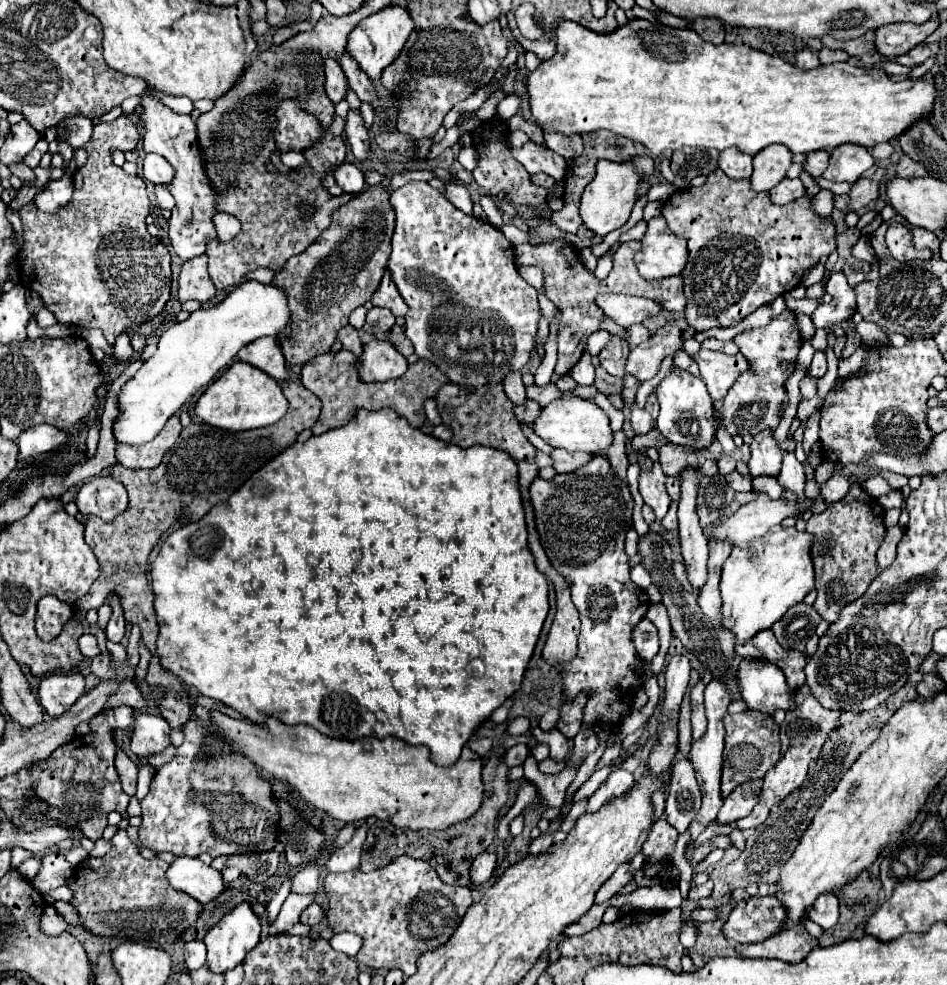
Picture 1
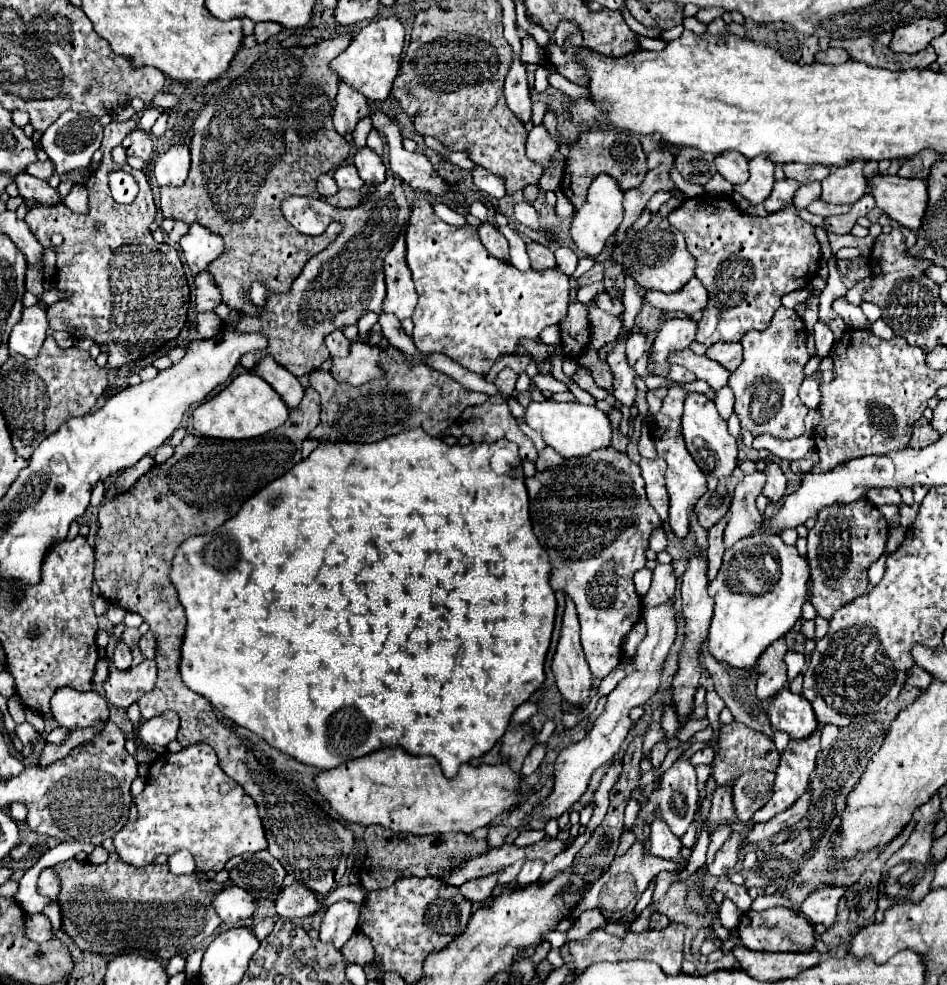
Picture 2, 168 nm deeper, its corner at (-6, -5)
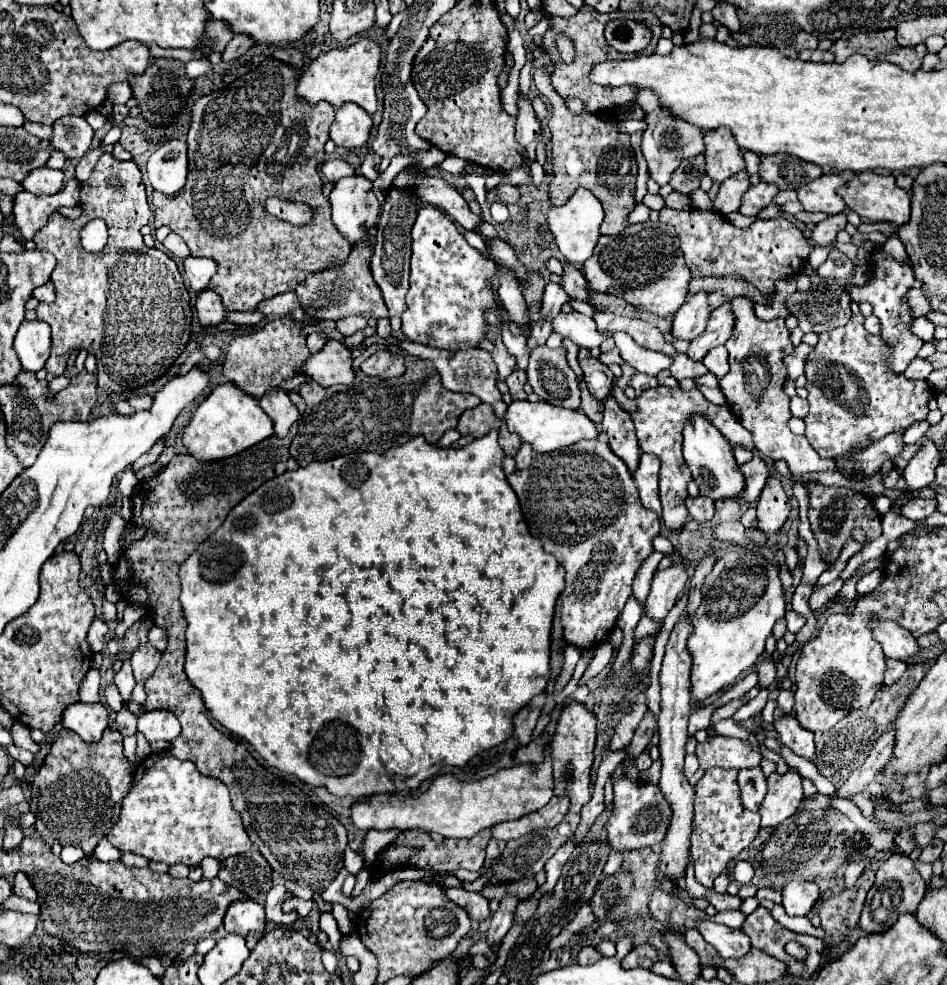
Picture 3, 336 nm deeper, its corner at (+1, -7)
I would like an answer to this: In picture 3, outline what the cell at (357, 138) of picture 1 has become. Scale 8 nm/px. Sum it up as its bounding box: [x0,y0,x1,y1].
[329,176,381,246]

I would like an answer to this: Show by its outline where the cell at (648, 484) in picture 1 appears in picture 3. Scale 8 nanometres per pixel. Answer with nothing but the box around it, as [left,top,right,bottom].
[633,454,661,514]

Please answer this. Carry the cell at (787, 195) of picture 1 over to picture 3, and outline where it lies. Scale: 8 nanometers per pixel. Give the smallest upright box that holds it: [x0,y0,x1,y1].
[739,182,779,216]

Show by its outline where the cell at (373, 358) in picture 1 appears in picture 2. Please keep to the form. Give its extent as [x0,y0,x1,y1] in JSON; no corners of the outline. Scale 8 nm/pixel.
[330,342,384,386]

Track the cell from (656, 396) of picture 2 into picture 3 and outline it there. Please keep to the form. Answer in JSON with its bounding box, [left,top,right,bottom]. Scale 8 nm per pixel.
[629,372,659,396]

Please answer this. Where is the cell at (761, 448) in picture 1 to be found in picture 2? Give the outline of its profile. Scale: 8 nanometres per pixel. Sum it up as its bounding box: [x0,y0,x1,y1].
[764,462,786,500]

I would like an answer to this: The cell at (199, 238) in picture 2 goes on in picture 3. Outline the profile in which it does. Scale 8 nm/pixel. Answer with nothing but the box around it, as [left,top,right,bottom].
[183,256,217,294]

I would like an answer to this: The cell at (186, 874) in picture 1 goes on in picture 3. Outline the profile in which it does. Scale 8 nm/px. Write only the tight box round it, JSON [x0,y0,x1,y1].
[225,900,265,938]

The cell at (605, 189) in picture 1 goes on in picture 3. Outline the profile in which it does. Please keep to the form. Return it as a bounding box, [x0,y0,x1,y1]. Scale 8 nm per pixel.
[547,188,603,264]

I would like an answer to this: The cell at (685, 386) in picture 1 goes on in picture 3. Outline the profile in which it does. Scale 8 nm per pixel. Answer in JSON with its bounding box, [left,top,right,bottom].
[683,416,745,500]

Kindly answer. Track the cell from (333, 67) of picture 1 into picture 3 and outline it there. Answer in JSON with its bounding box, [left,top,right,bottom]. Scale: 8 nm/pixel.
[331,104,371,150]

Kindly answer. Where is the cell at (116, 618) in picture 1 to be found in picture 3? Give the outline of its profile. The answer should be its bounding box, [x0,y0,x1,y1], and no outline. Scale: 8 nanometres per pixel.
[115,660,135,704]

